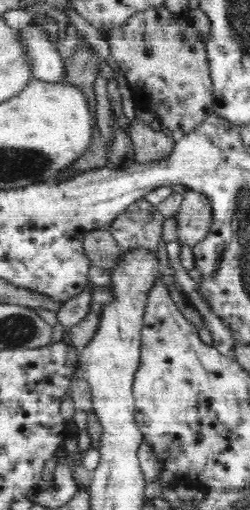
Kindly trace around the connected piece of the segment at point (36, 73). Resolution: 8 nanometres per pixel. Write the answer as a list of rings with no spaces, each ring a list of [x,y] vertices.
[[[36,24],[19,30],[19,43],[26,52],[27,63],[30,64],[31,79],[55,84],[62,82],[64,61],[56,44],[48,39],[44,28]]]

